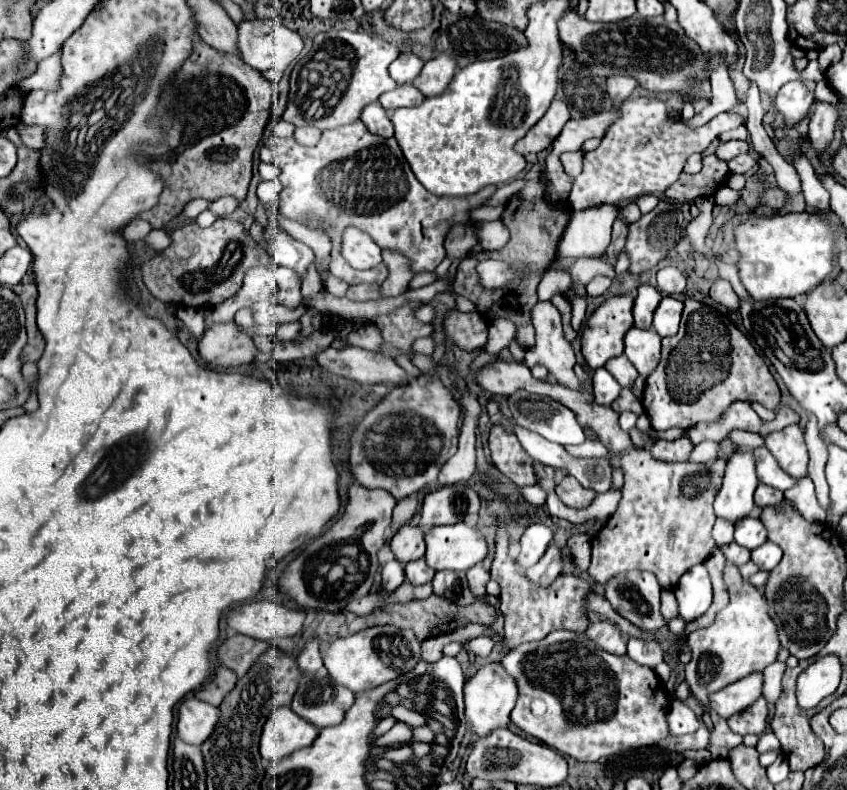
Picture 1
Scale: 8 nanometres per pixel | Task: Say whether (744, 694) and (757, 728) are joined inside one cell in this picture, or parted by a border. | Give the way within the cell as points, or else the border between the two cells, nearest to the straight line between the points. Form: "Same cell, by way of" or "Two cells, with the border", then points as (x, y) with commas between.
Two cells, with the border (727, 720), (732, 715), (742, 712), (743, 710), (746, 710), (751, 704), (754, 704), (761, 696), (763, 696)

